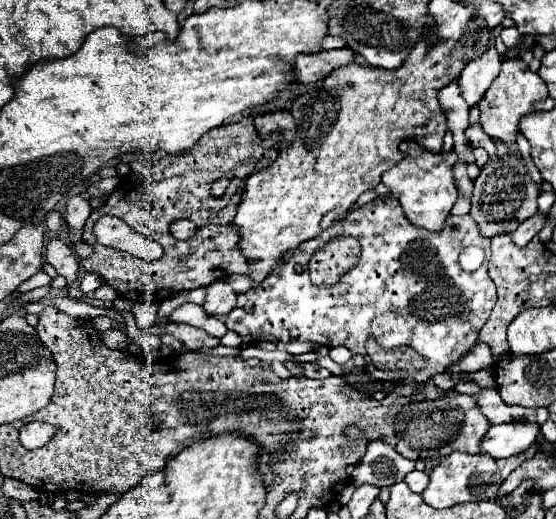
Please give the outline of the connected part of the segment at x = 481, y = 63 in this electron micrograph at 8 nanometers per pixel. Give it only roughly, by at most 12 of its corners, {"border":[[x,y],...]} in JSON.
{"border":[[490,47],[458,77],[468,107],[476,107],[500,73],[500,55]]}

